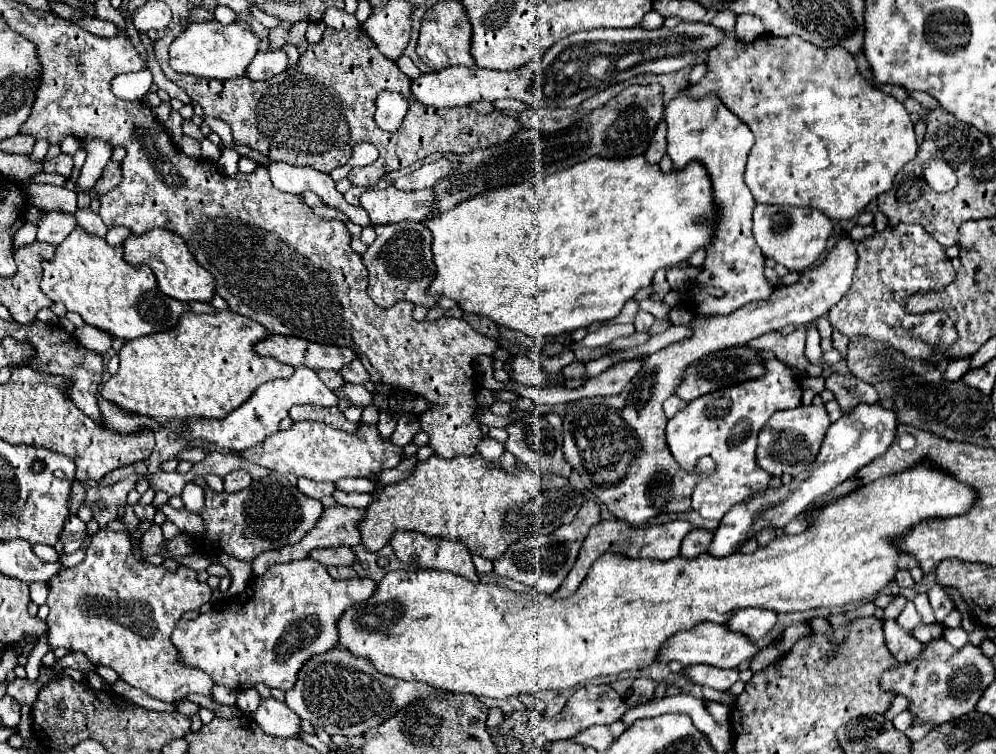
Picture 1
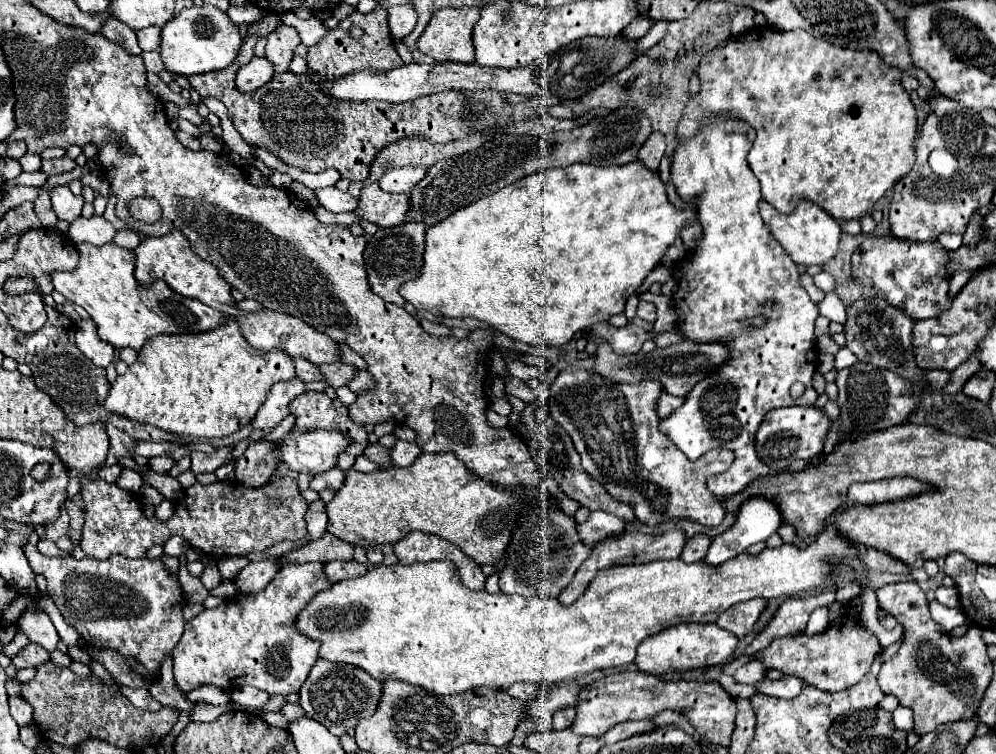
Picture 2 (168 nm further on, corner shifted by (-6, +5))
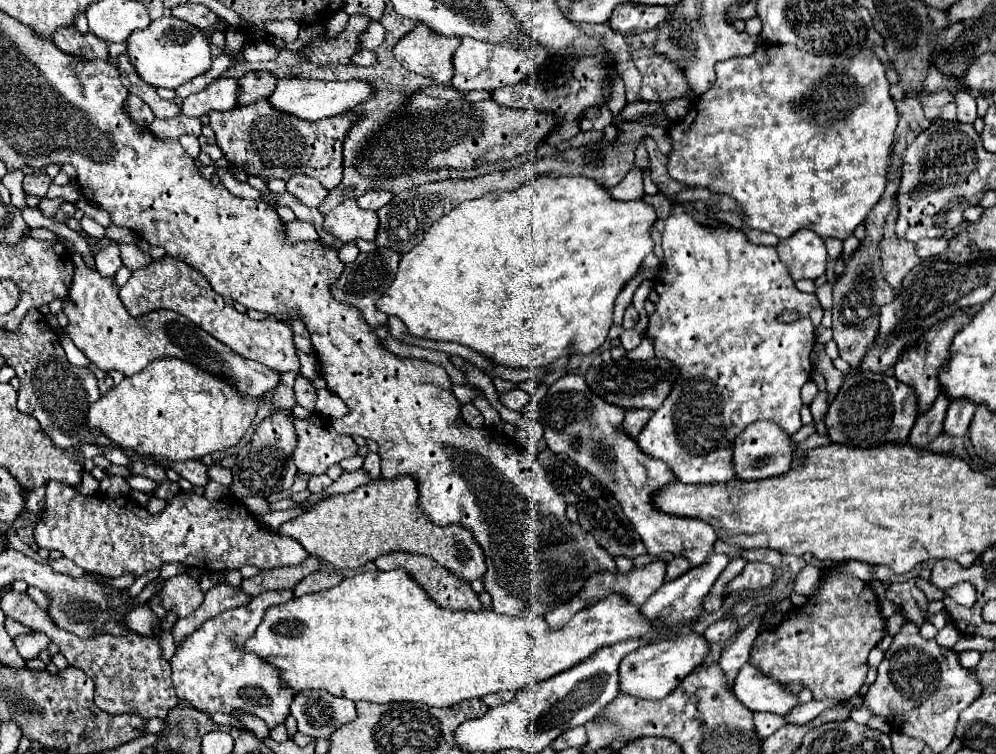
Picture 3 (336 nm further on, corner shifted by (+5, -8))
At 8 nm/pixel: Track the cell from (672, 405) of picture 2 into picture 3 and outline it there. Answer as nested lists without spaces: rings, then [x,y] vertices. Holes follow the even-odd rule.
[[[628,409],[626,419],[624,419],[624,429],[628,431],[628,435],[638,437],[640,431],[646,427],[646,423],[650,421],[654,411],[650,409]]]

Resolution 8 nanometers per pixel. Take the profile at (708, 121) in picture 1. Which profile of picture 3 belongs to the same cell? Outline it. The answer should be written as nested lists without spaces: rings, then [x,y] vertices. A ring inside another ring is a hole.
[[[674,203],[670,209],[670,215],[666,217],[666,227],[662,233],[662,249],[664,249],[664,261],[660,265],[658,271],[658,279],[654,279],[654,289],[658,293],[658,303],[656,303],[656,311],[654,315],[650,315],[650,325],[646,335],[654,341],[654,349],[656,349],[656,357],[664,357],[670,359],[672,363],[676,363],[676,367],[680,367],[680,379],[676,381],[672,393],[668,395],[668,399],[664,401],[664,407],[656,409],[652,419],[648,421],[648,425],[644,427],[644,431],[636,437],[638,447],[654,457],[654,459],[662,459],[678,477],[680,483],[688,483],[688,485],[712,485],[712,483],[730,483],[736,479],[736,471],[732,465],[732,447],[734,447],[734,439],[754,421],[774,421],[778,423],[786,433],[796,433],[802,423],[800,423],[800,409],[802,409],[802,397],[800,397],[800,389],[802,385],[812,377],[812,363],[810,363],[810,351],[816,343],[814,339],[814,325],[808,317],[808,311],[812,305],[818,303],[816,295],[812,293],[800,293],[794,287],[794,279],[788,275],[788,269],[780,263],[776,247],[766,247],[766,245],[754,245],[746,239],[744,231],[738,227],[730,227],[730,225],[702,225],[696,223],[690,209],[682,203]],[[784,311],[794,311],[798,313],[798,321],[794,323],[782,323],[778,321],[778,317]]]

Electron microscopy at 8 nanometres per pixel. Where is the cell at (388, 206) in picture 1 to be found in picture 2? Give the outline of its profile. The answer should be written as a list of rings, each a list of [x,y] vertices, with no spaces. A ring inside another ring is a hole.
[[[367,184],[361,188],[355,214],[365,222],[373,222],[381,228],[391,228],[403,222],[407,210],[409,210],[407,194],[389,194],[383,192],[379,184]]]

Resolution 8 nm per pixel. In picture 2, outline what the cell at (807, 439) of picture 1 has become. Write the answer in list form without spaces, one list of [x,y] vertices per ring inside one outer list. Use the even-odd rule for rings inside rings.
[[[791,406],[791,408],[775,408],[765,414],[757,434],[755,434],[755,450],[763,464],[771,468],[771,472],[783,470],[791,464],[791,460],[809,460],[823,450],[823,440],[827,430],[831,428],[831,420],[823,414],[823,410],[815,406]]]

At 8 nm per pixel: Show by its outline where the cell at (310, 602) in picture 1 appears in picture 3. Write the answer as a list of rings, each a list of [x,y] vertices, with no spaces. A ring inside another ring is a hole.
[[[292,589],[266,591],[252,597],[248,605],[228,609],[204,621],[192,635],[184,639],[184,643],[180,643],[180,647],[176,645],[176,653],[170,659],[176,695],[204,713],[220,711],[230,715],[232,709],[242,709],[266,721],[270,729],[284,723],[290,713],[294,693],[282,683],[280,671],[276,671],[276,667],[260,659],[256,653],[246,651],[244,643],[262,623],[268,607],[288,603],[290,599],[294,599]]]

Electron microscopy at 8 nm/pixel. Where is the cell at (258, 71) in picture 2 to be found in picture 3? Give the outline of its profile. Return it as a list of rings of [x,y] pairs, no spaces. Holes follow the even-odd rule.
[[[218,77],[206,89],[184,99],[182,113],[186,117],[202,117],[208,111],[230,111],[238,105],[240,81],[234,77]]]

